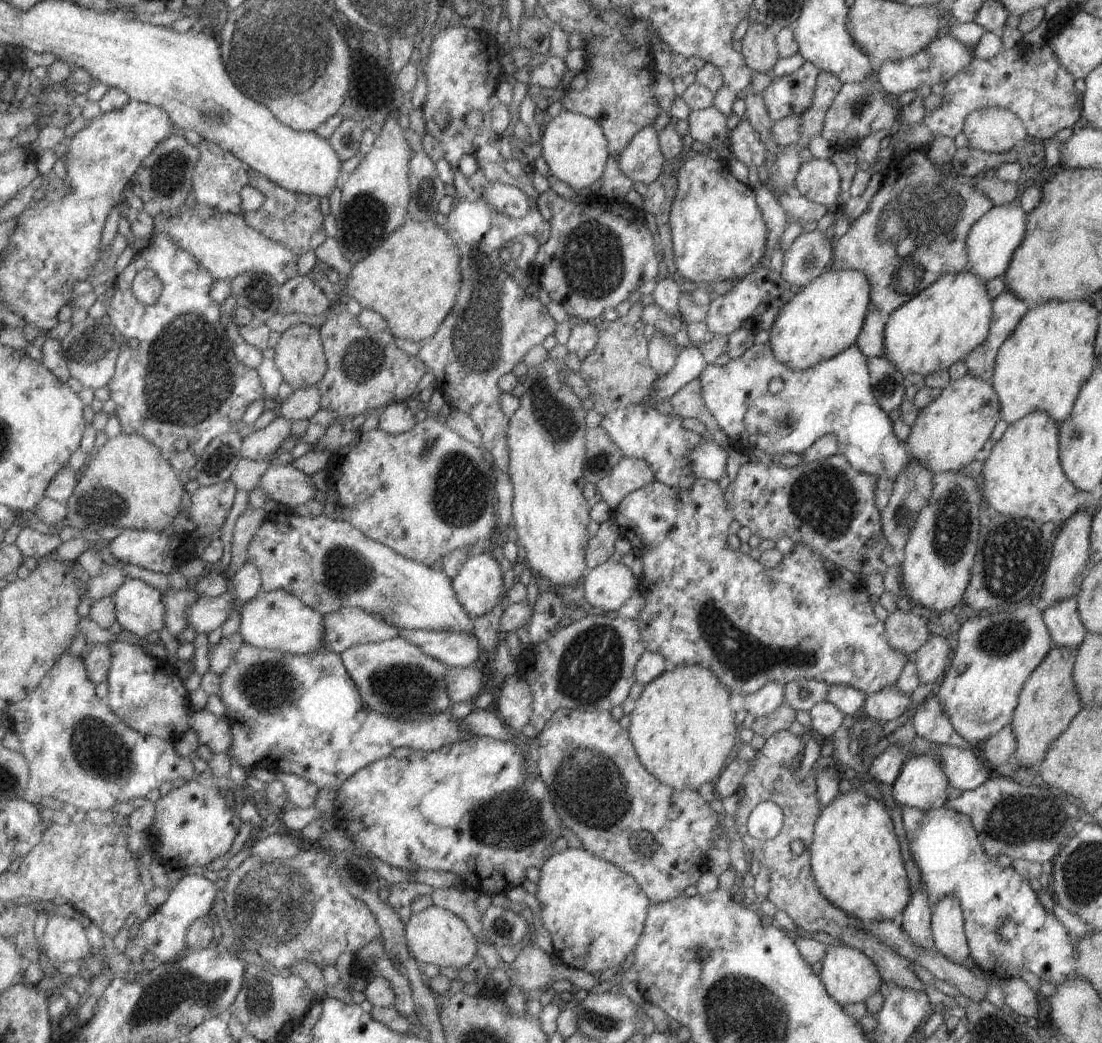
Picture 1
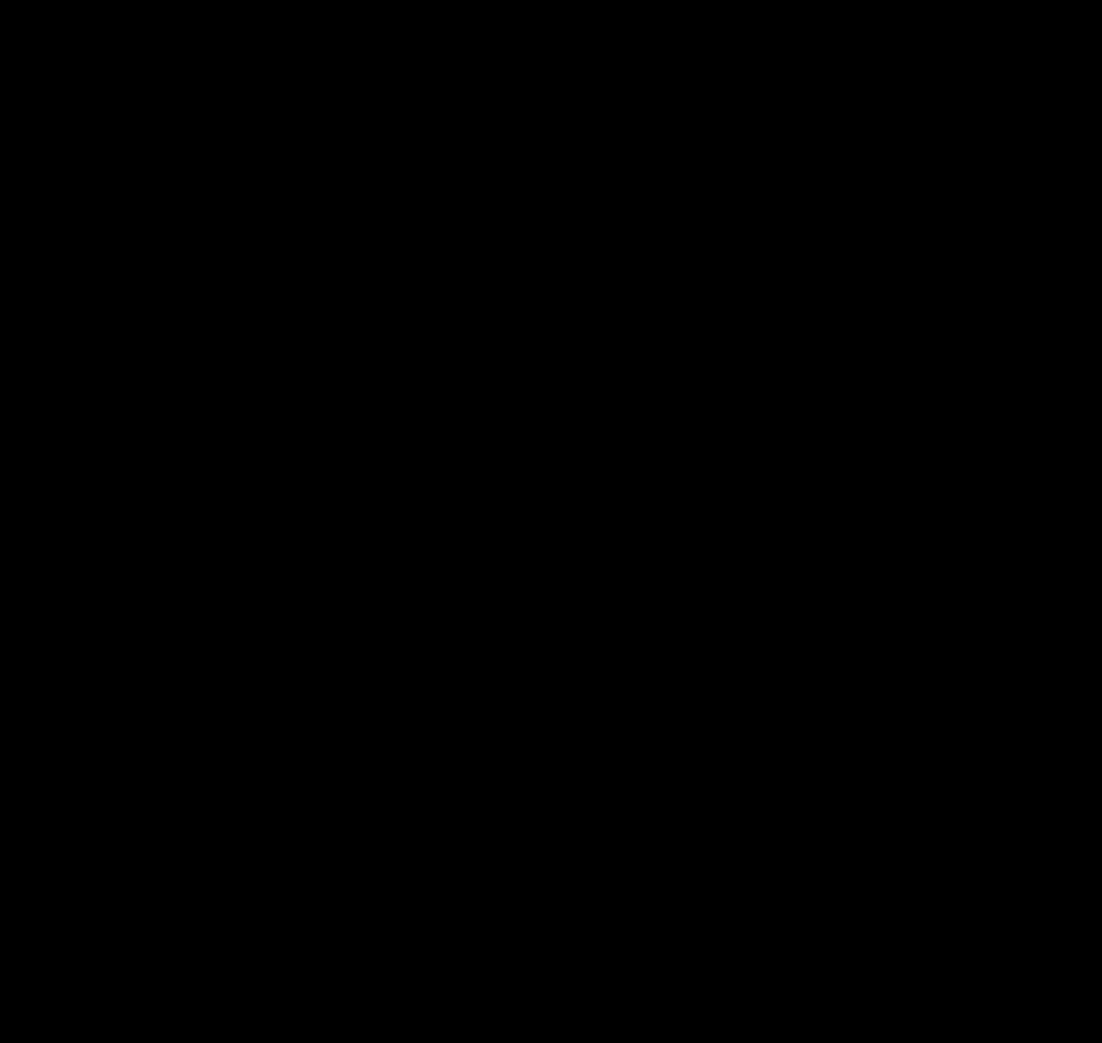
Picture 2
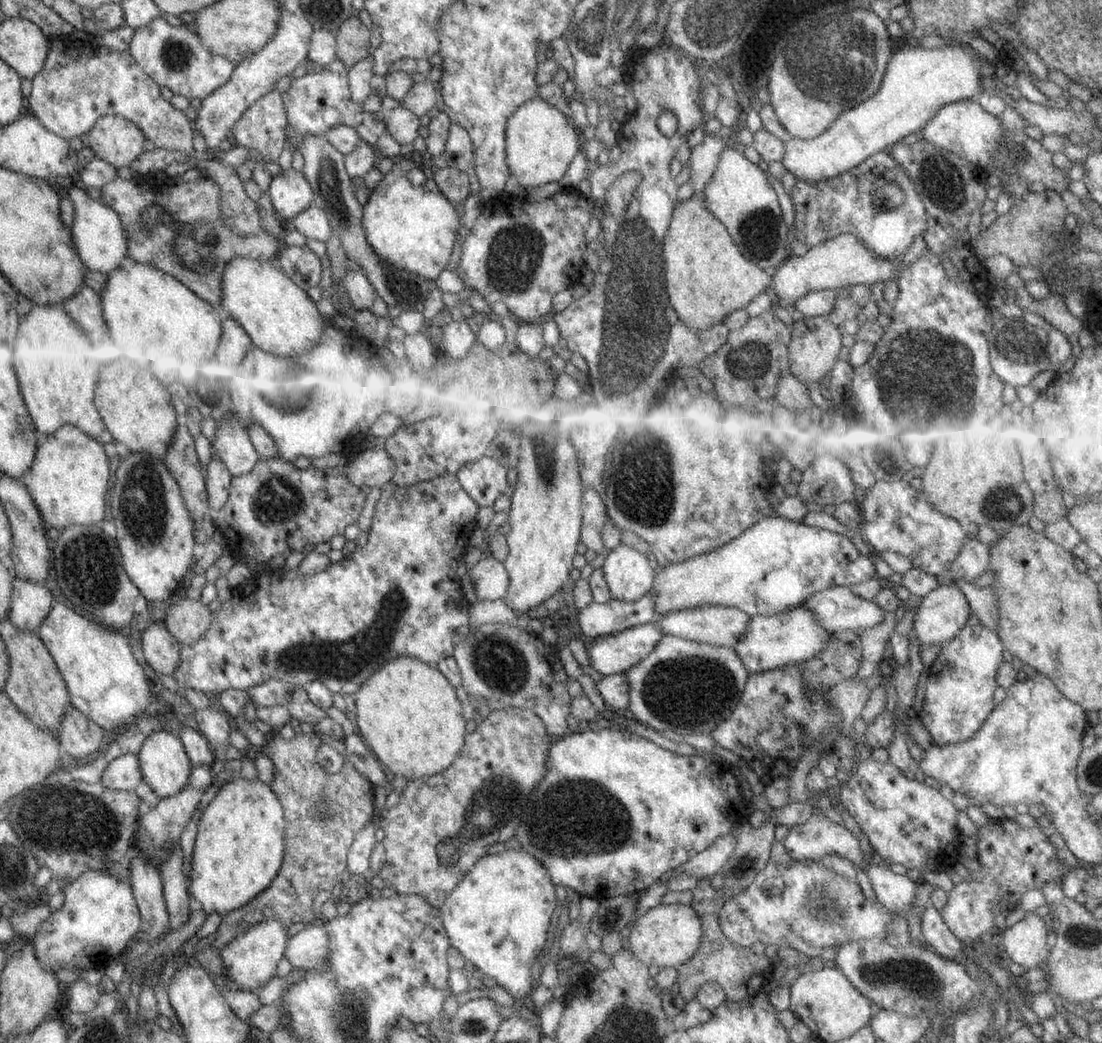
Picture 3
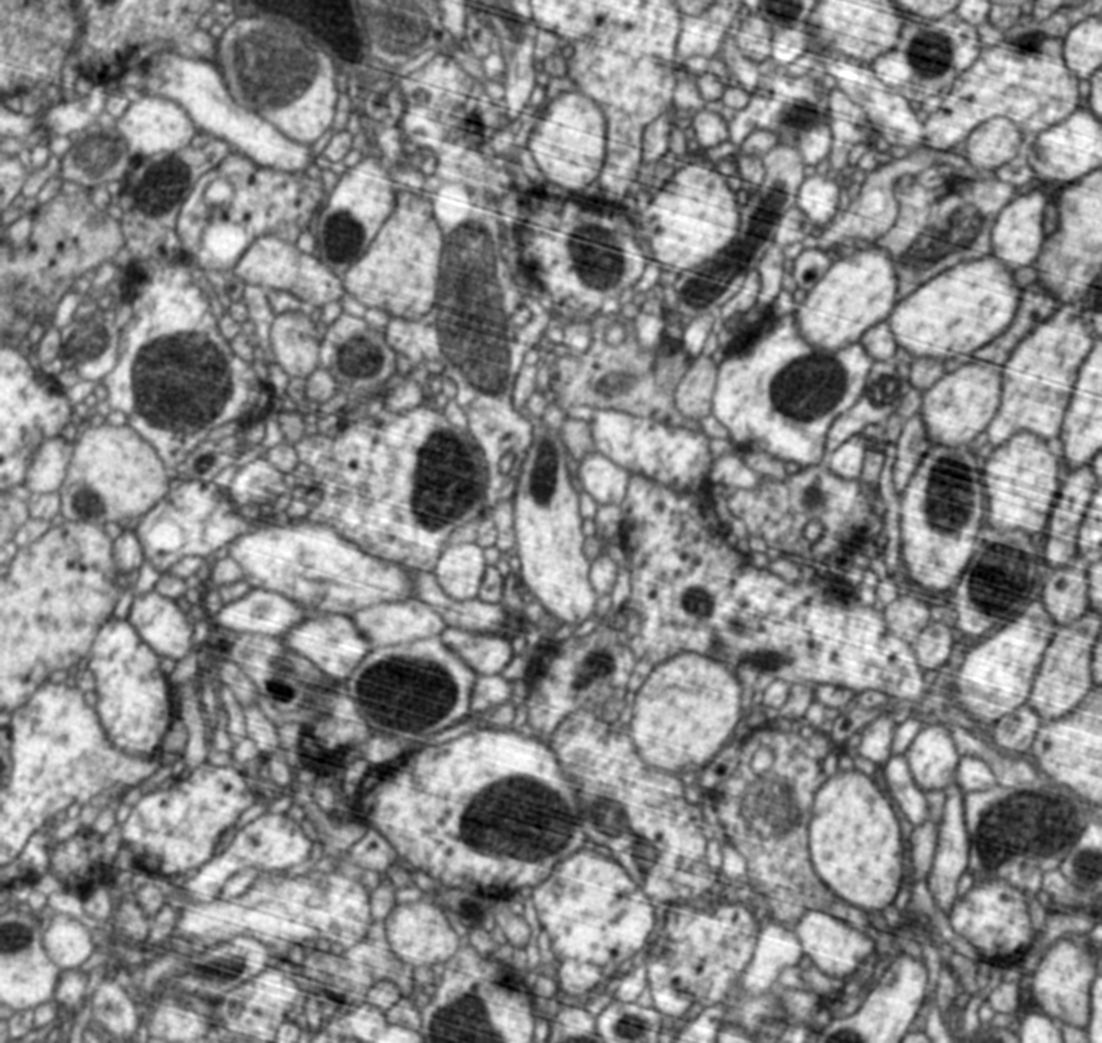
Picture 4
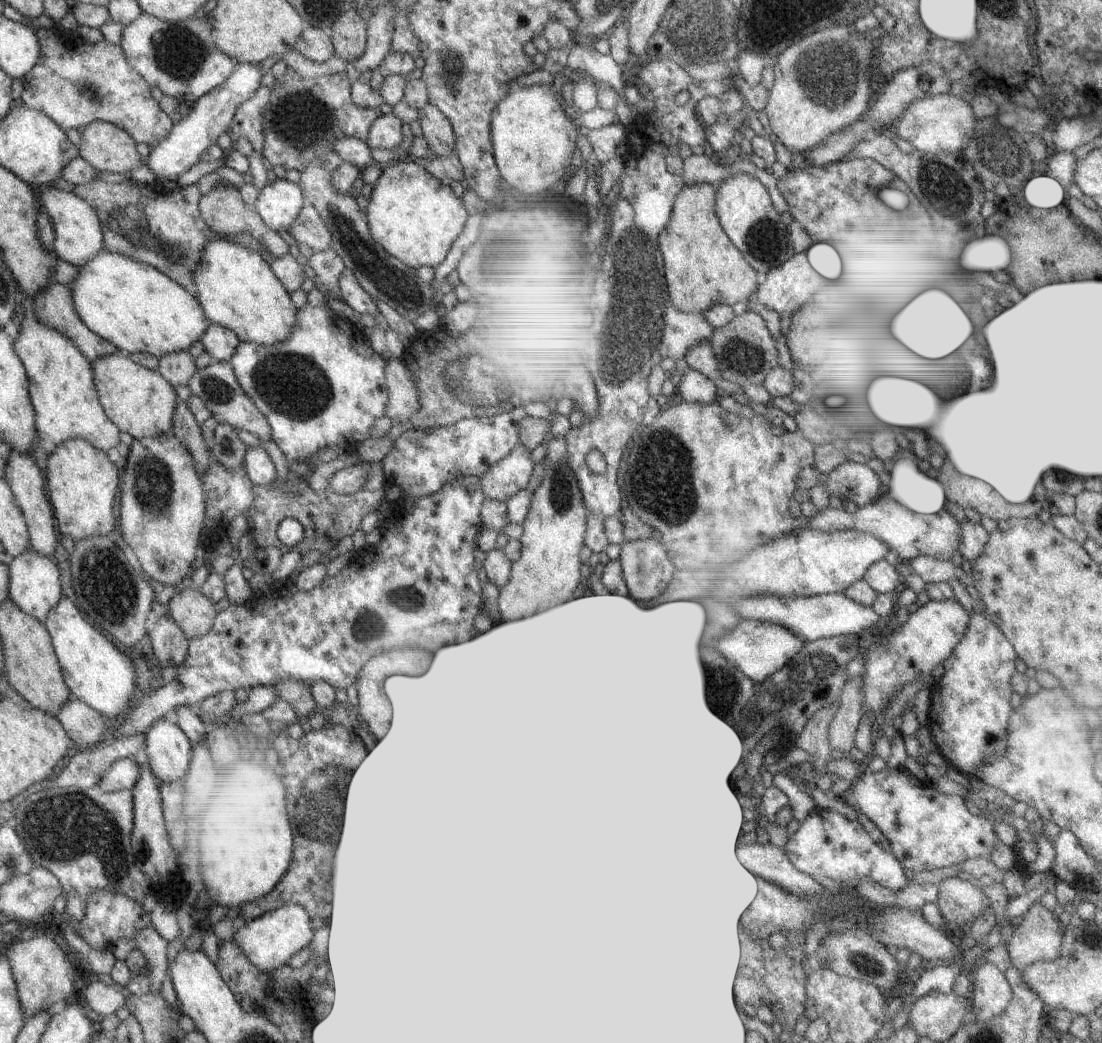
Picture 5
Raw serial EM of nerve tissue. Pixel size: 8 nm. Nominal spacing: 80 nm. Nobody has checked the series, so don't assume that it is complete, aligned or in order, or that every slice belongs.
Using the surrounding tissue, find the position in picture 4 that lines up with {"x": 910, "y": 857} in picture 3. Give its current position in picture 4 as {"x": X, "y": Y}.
{"x": 183, "y": 858}

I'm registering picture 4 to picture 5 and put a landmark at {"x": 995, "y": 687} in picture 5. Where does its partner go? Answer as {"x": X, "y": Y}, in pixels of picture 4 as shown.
{"x": 106, "y": 687}

